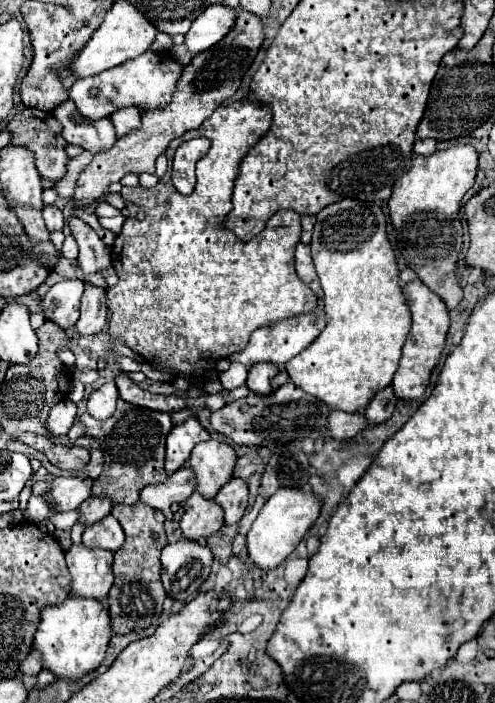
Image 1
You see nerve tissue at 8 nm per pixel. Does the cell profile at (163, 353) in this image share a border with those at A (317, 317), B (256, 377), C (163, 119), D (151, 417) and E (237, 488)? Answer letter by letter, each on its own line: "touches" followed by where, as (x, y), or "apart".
A: touches (269, 323)
B: apart
C: touches (207, 117)
D: apart
E: apart

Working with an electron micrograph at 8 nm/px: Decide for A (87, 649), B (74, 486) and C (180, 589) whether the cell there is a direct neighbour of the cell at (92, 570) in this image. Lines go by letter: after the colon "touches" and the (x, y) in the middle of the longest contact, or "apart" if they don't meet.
A: touches (87, 597)
B: apart
C: apart

